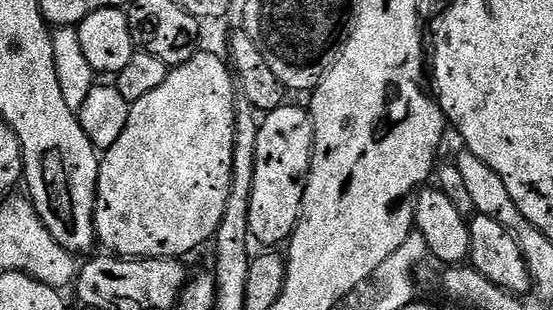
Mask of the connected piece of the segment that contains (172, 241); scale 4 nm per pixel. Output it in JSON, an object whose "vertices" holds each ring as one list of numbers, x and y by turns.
{"vertices":[[201,51,186,63,175,66,166,75,166,83,150,95,142,95,142,99,131,102,128,110,126,131,118,138,114,147,103,150,100,159,100,174,96,188,96,235,99,244,105,245,105,250,115,256,125,259,184,259,187,253,195,251,199,245,204,245,215,238,218,227,222,223,222,215,226,211,226,199,230,199,230,183,232,182,232,168,234,167,234,139,236,138,236,98,237,86,234,84,234,73,220,57,212,53]]}

